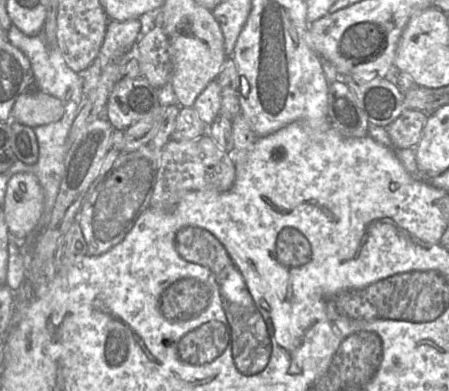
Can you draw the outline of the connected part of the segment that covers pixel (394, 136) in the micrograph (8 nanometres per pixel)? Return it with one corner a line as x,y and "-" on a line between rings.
404,110
386,127
392,143
401,149
415,148
422,137
428,117
428,114
420,110

